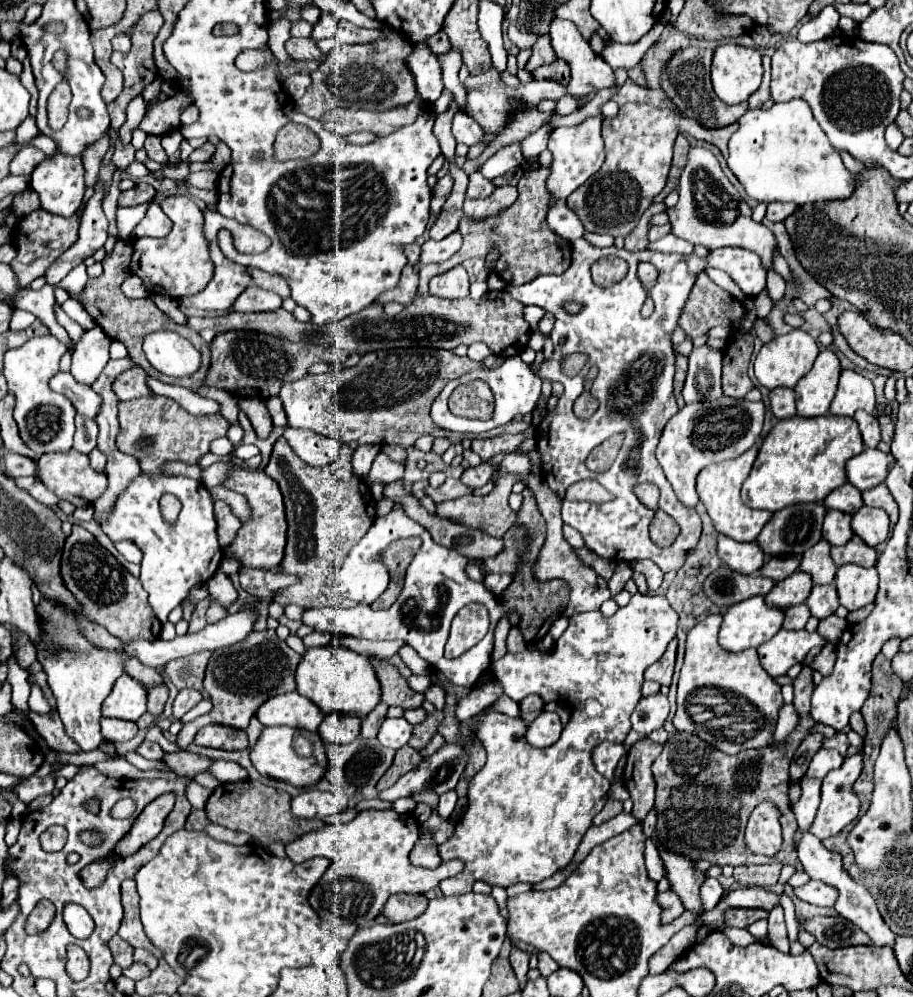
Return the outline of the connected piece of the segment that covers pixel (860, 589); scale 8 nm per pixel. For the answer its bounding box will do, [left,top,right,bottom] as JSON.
[834,565,878,611]

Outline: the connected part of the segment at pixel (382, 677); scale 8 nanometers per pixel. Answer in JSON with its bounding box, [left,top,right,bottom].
[370,659,424,709]

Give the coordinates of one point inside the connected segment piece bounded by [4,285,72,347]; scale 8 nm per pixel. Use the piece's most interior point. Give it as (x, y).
(41, 303)

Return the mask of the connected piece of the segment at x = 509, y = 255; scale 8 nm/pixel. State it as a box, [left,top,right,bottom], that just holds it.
[418,167,572,295]

